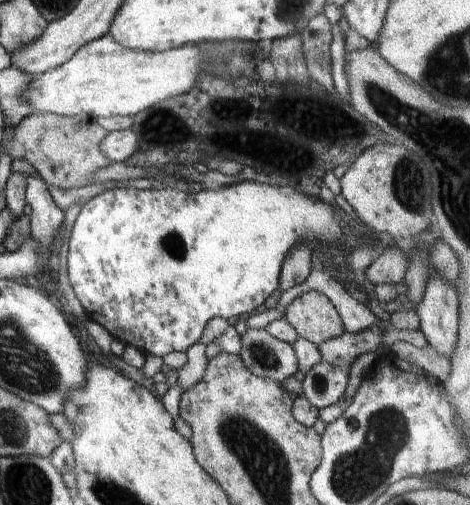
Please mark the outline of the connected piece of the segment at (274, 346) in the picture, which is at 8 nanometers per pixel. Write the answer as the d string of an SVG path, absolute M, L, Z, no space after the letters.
M249 328L240 339L239 356L251 374L281 383L299 371L292 344L271 336L267 330Z

